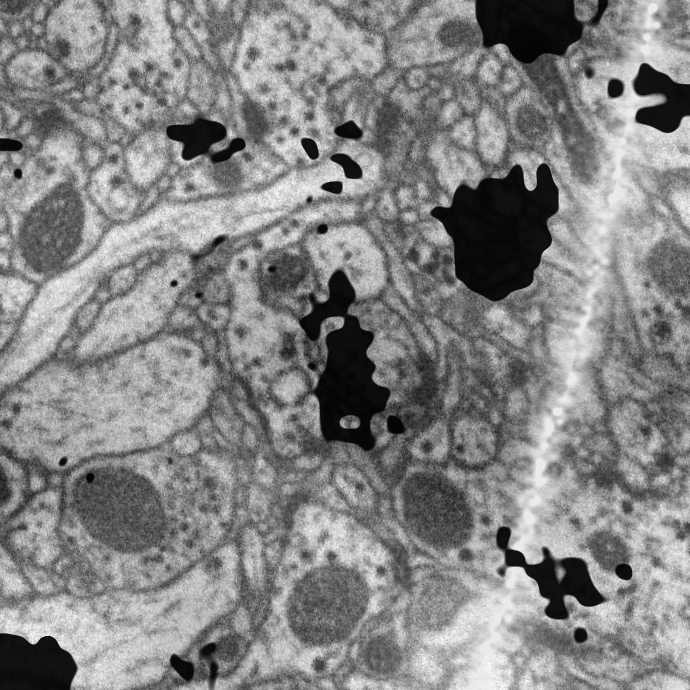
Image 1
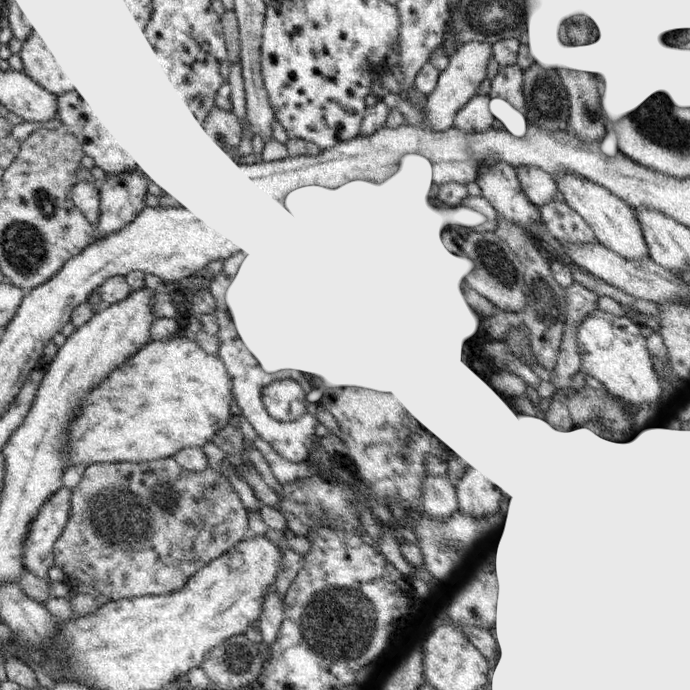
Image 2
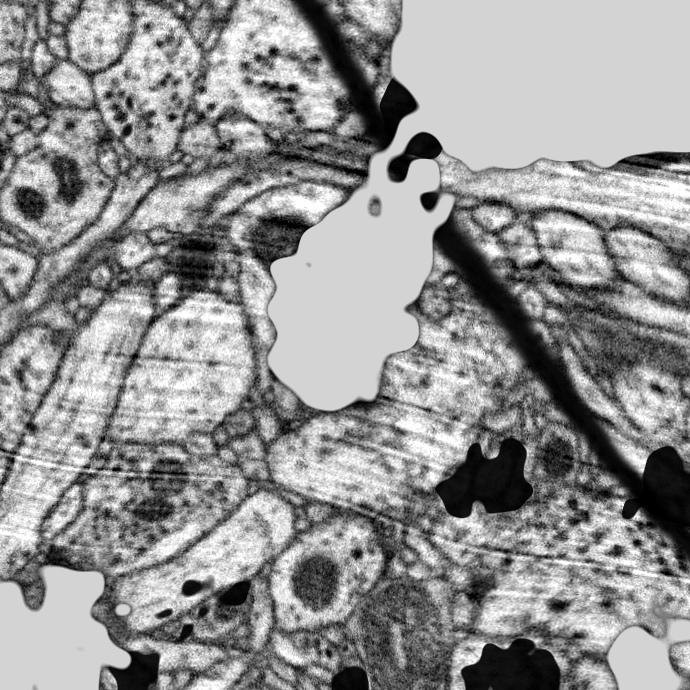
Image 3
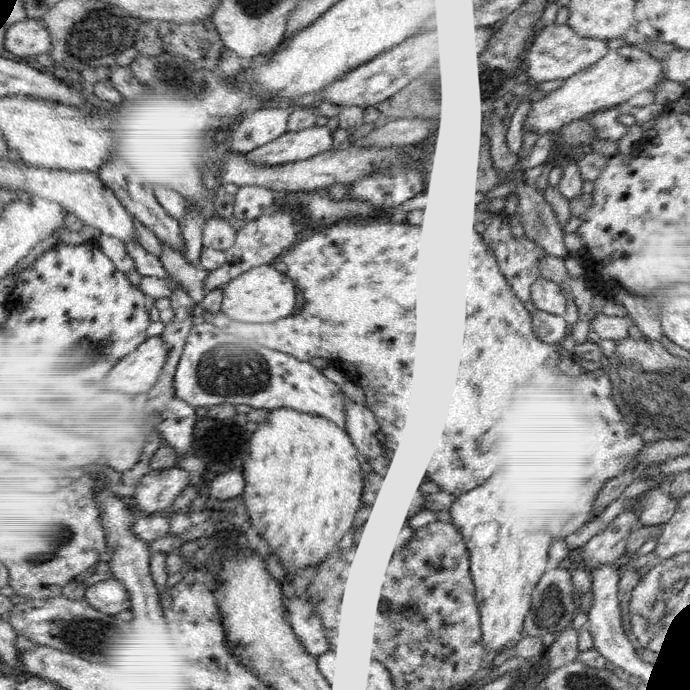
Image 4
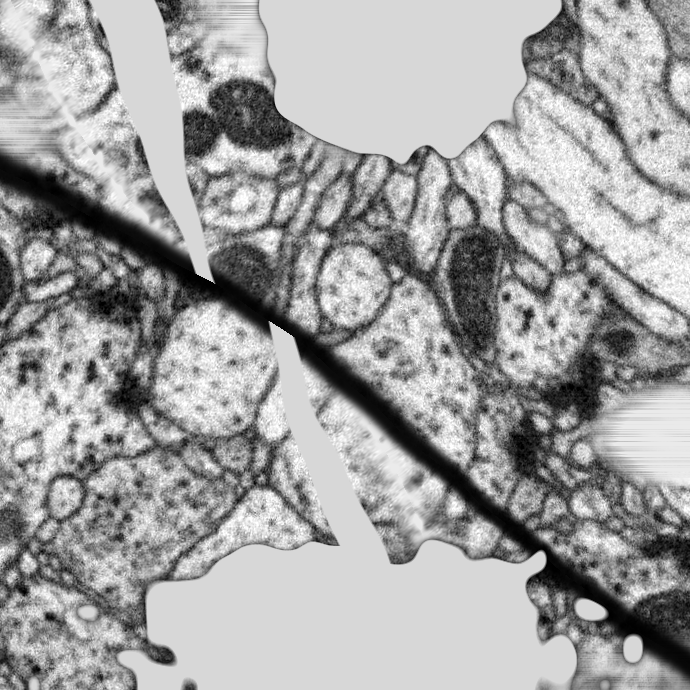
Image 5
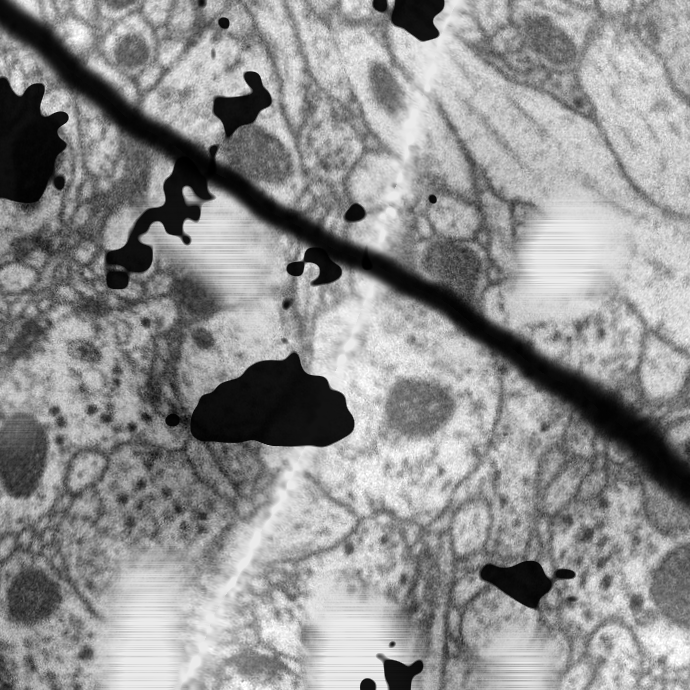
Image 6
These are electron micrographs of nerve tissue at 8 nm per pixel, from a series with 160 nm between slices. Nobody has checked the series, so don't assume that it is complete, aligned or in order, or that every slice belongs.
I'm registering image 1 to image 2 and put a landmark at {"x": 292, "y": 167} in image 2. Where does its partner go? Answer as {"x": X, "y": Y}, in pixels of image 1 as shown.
{"x": 258, "y": 188}

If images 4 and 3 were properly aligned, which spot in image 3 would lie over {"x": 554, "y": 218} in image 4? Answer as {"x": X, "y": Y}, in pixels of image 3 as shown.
{"x": 562, "y": 476}

